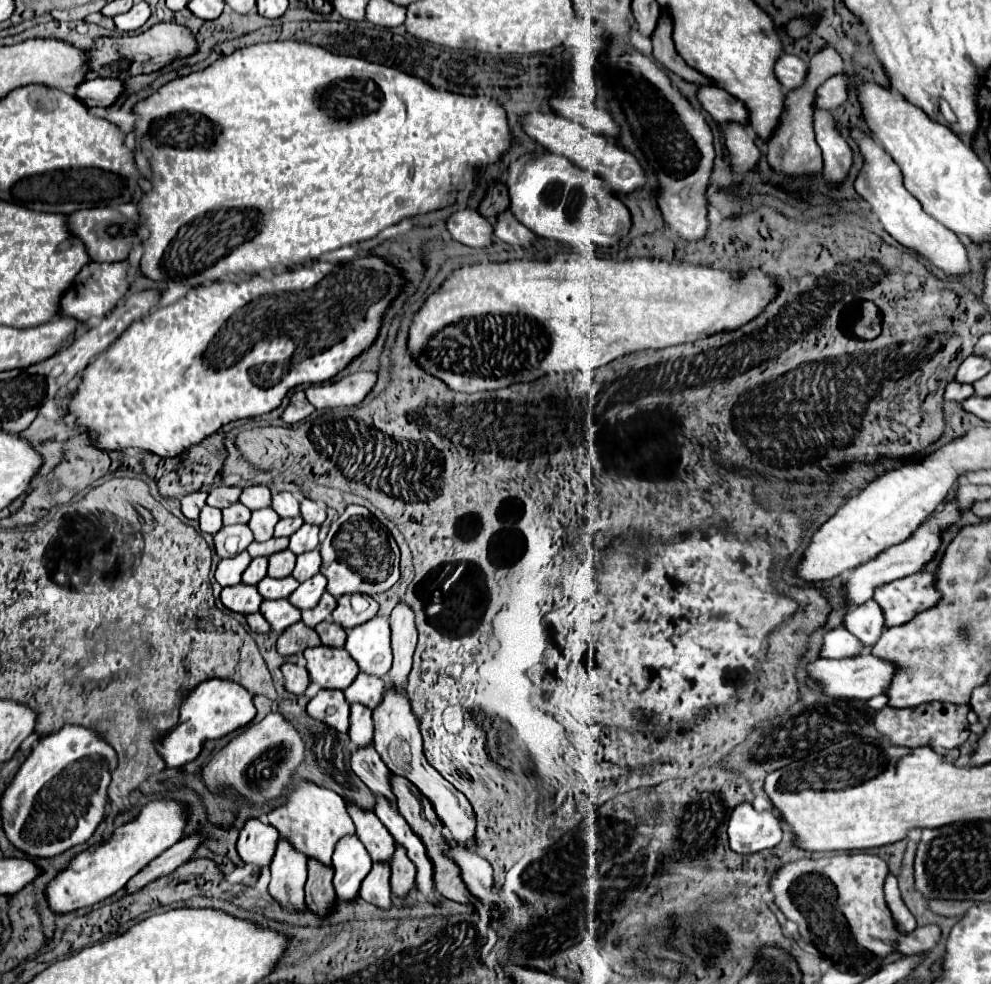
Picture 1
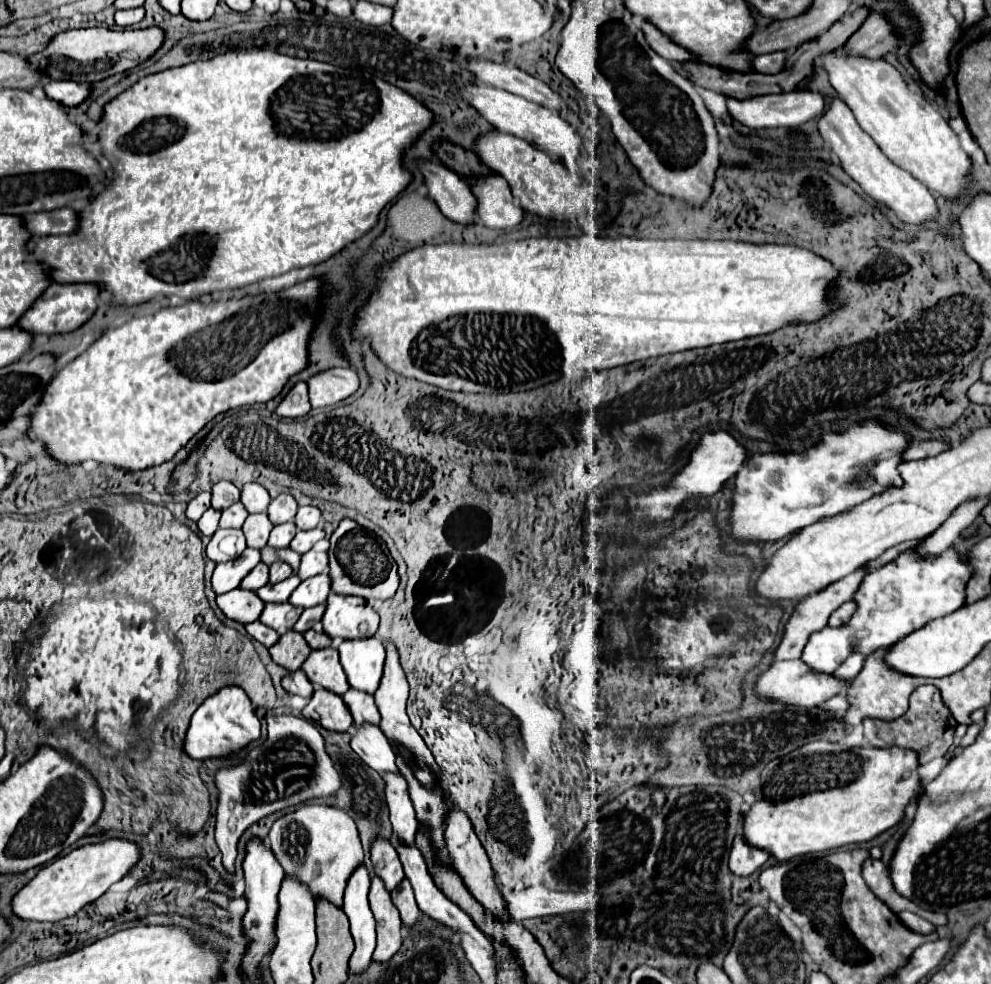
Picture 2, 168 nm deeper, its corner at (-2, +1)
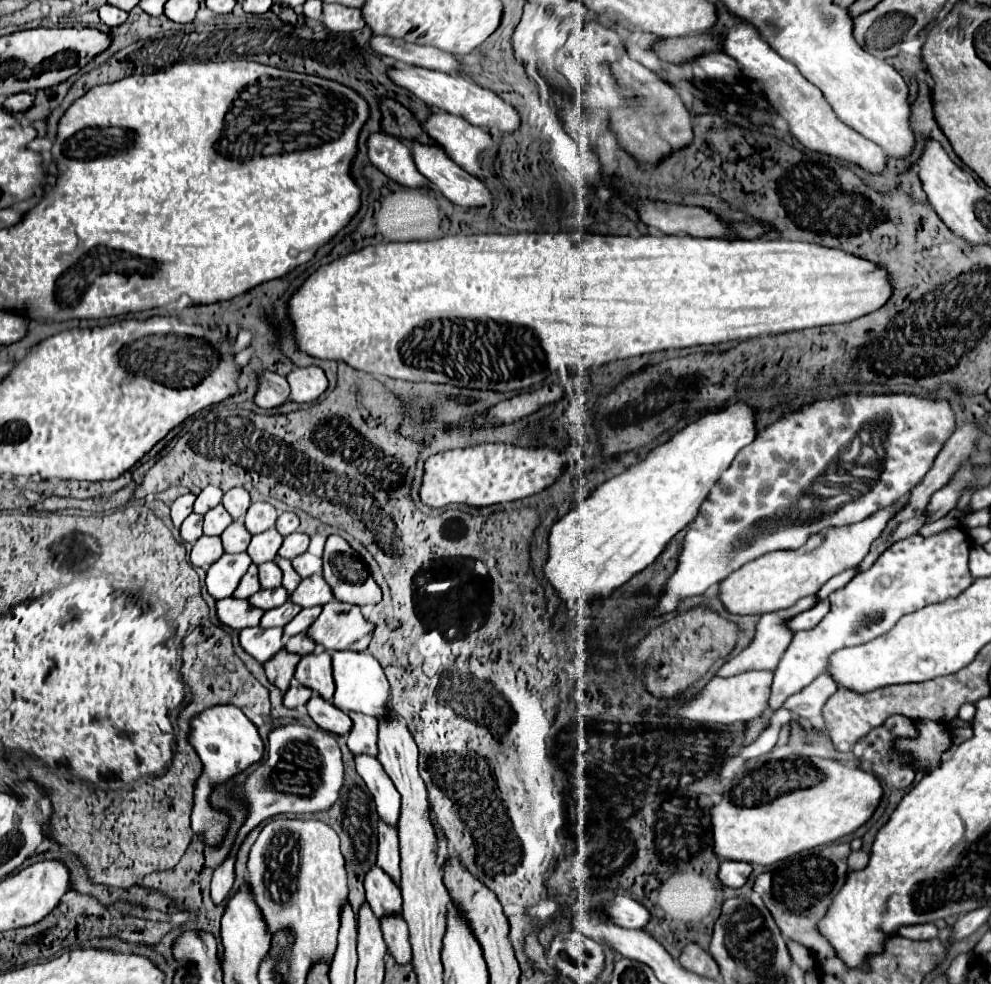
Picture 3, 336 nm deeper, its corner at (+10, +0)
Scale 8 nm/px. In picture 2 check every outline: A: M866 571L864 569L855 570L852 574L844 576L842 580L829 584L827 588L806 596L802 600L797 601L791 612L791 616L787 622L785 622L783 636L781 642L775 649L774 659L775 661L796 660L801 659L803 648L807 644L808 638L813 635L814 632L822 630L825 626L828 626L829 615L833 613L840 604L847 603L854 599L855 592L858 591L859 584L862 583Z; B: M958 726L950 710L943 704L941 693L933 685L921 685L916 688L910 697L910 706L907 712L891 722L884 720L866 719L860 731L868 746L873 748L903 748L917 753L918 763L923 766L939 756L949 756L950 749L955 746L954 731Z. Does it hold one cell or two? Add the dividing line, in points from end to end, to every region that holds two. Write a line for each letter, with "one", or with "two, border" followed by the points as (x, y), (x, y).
A: one
B: one

